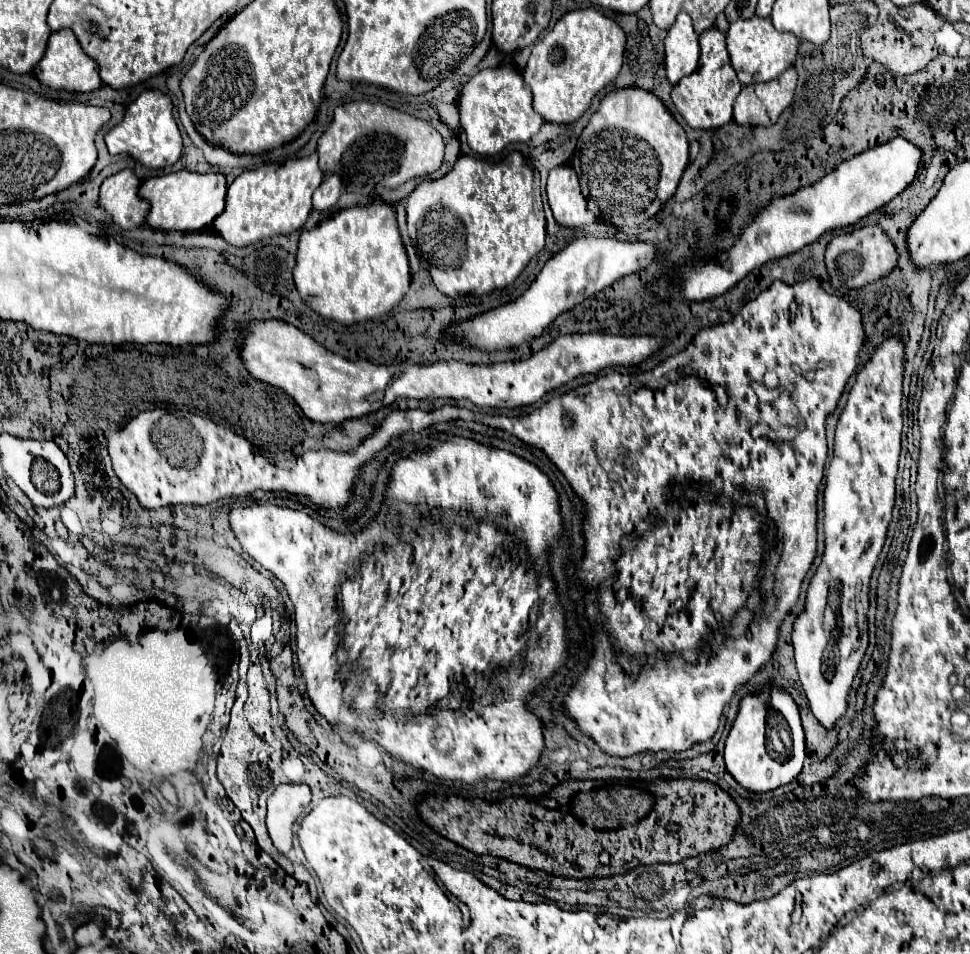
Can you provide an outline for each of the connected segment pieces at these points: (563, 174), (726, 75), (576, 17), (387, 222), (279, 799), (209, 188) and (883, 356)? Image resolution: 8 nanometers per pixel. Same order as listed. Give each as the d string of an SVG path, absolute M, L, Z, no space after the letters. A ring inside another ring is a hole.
M562 164L550 170L546 194L550 210L560 226L578 228L596 222L596 216L588 210L588 204L580 192L578 176L570 166Z
M712 26L712 28L708 28L708 32L702 32L700 46L702 46L700 64L690 76L684 76L678 84L674 84L672 102L692 128L710 130L710 128L728 124L732 120L732 104L734 104L738 92L742 90L742 84L732 68L728 52L726 52L726 34L722 30Z
M594 8L566 12L556 26L532 46L524 82L532 88L534 110L554 124L578 120L600 88L606 88L620 72L626 48L624 30Z
M386 202L352 206L322 220L312 230L302 230L294 282L312 310L344 326L390 312L410 286L408 256L400 240L394 208Z
M280 784L268 798L266 826L274 846L288 854L292 848L292 826L296 818L306 810L312 800L312 792L306 784Z
M172 172L164 176L154 176L142 182L140 198L150 202L150 214L146 224L160 230L178 230L178 232L198 232L208 228L216 216L222 214L226 204L226 176L216 174L198 174L198 172Z
M892 336L884 340L870 360L862 366L856 374L856 382L848 394L848 402L844 412L836 424L834 436L834 456L828 466L828 482L824 490L824 536L826 536L826 550L822 562L812 576L806 608L794 622L792 644L796 652L796 666L800 674L800 684L806 692L808 706L816 720L826 728L832 730L834 724L846 714L846 696L852 686L852 680L860 668L864 652L868 648L868 590L870 590L870 576L878 562L880 550L886 540L888 524L892 520L894 508L894 480L898 470L898 456L900 456L900 432L902 432L902 374L904 374L904 340L902 336ZM836 584L840 588L840 634L836 650L828 650L828 636L824 632L824 608L826 598L830 594L830 586Z

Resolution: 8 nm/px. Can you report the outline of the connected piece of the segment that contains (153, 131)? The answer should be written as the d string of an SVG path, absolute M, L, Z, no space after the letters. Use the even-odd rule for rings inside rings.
M160 90L142 92L128 108L118 126L106 132L108 152L114 154L130 154L134 160L148 168L166 168L172 166L182 154L182 136L178 124L172 116L172 100Z

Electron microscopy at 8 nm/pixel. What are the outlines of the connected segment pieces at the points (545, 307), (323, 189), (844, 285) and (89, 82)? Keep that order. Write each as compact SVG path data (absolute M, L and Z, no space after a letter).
M594 236L574 238L564 250L554 254L544 264L538 278L520 298L504 306L498 306L496 310L480 314L472 320L462 320L460 324L450 326L448 334L442 334L442 340L446 342L450 338L458 340L466 338L472 346L478 346L480 350L488 352L516 348L524 342L538 338L558 314L598 294L606 286L614 284L618 278L644 270L646 266L652 264L654 258L656 258L656 246L650 240L622 242L616 238L594 238Z
M328 174L324 178L324 182L320 184L320 188L314 192L314 208L316 210L330 210L338 198L340 198L340 190L342 190L342 180L336 174Z
M862 226L850 234L838 234L832 238L826 250L826 268L836 290L848 292L852 288L862 288L886 274L898 262L898 252L890 236L880 226Z
M58 30L52 32L48 40L46 54L34 68L34 76L52 90L68 90L68 92L92 92L102 86L98 76L98 64L82 50L80 42L76 40L72 30Z

